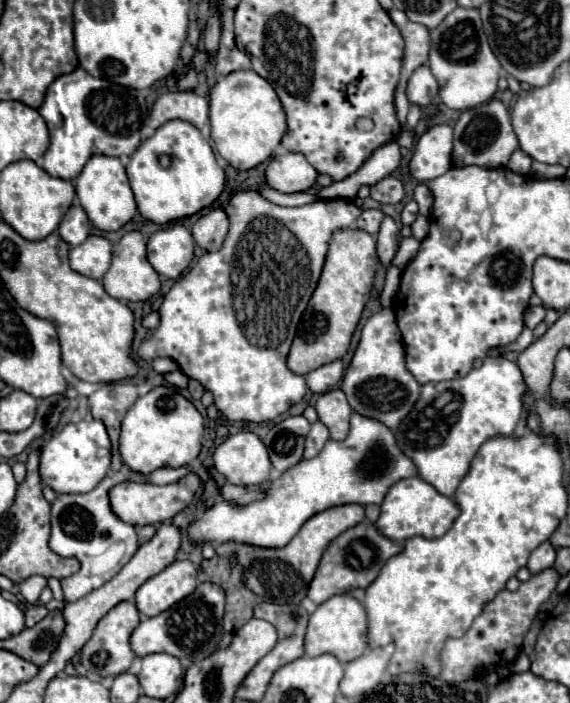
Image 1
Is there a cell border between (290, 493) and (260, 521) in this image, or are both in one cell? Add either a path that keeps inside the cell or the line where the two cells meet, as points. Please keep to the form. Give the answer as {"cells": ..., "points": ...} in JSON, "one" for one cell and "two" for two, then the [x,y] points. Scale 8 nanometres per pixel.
{"cells":"one","points":[[270,504]]}

